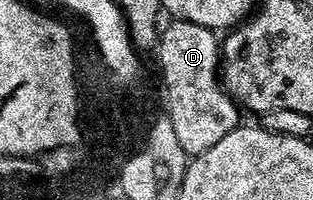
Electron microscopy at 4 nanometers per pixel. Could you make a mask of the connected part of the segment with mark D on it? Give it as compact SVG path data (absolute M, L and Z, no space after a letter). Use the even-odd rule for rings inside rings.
M174 19L167 27L165 24L161 32L156 48L157 55L158 63L162 66L162 87L166 90L165 114L172 121L172 129L176 129L176 137L187 156L202 155L240 123L239 104L220 78L219 36L204 25L196 25L187 19Z

